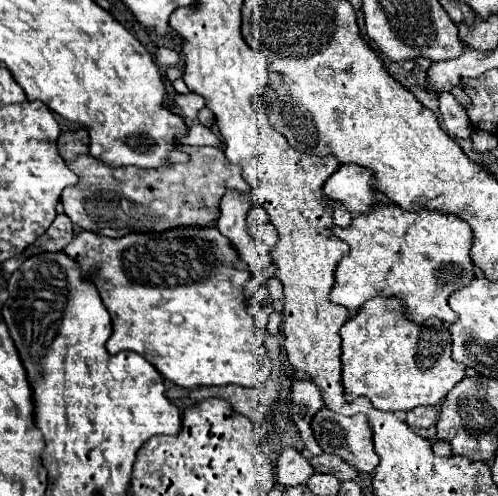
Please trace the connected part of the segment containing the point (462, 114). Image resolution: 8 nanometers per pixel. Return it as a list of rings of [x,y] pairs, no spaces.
[[[442,92],[442,96],[440,96],[440,114],[444,118],[444,126],[446,126],[448,134],[452,134],[456,138],[470,138],[472,126],[466,116],[466,110],[448,92]]]

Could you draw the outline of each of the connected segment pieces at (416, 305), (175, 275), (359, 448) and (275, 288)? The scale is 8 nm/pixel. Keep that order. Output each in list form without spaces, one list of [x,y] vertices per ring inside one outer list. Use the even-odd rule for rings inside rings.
[[[378,206],[364,216],[356,216],[354,224],[346,230],[336,226],[334,234],[350,246],[350,254],[342,258],[336,268],[336,284],[330,292],[330,300],[334,304],[342,304],[348,310],[360,310],[362,304],[374,296],[398,296],[406,302],[410,318],[418,324],[430,316],[450,324],[458,320],[458,314],[448,306],[448,298],[452,292],[468,286],[476,278],[476,266],[470,258],[470,248],[474,242],[470,224],[458,220],[458,216],[446,216],[440,212],[406,212],[398,206]]]
[[[218,222],[208,226],[182,226],[166,232],[132,232],[122,238],[106,238],[102,234],[82,230],[64,248],[74,256],[82,270],[96,268],[92,280],[108,308],[114,324],[114,334],[106,342],[110,354],[122,350],[134,350],[156,366],[162,376],[178,386],[260,386],[270,378],[272,360],[258,336],[254,314],[250,312],[250,300],[246,296],[246,284],[254,274],[236,268],[238,250],[218,230]]]
[[[322,408],[316,412],[316,416],[312,418],[312,432],[316,442],[320,444],[320,448],[328,454],[336,454],[342,460],[346,460],[348,464],[356,466],[360,472],[368,472],[372,474],[378,466],[378,456],[374,452],[372,446],[372,430],[368,426],[368,420],[364,414],[356,414],[356,416],[340,416],[336,412],[330,412],[328,408]]]
[[[272,277],[268,280],[269,295],[262,301],[262,306],[271,304],[276,300],[283,299],[283,286],[281,282],[276,278]]]

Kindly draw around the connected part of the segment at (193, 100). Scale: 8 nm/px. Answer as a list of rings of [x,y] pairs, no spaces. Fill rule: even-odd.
[[[186,94],[186,96],[176,96],[176,108],[174,112],[178,112],[184,118],[196,118],[200,108],[206,106],[206,100],[198,94]]]

